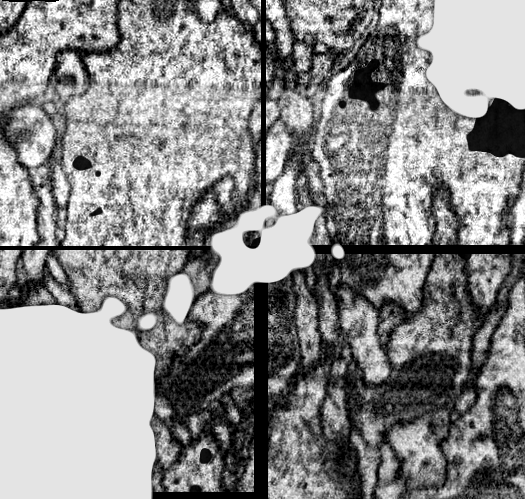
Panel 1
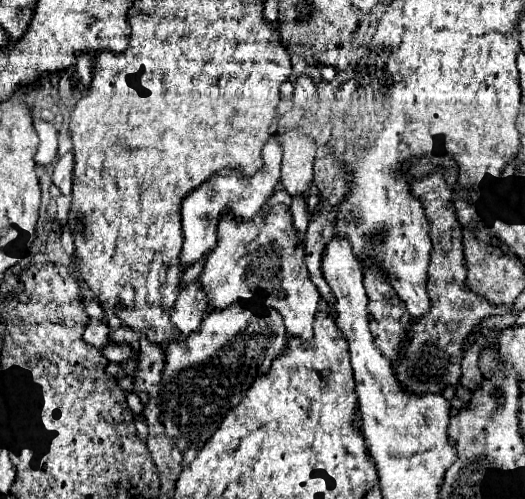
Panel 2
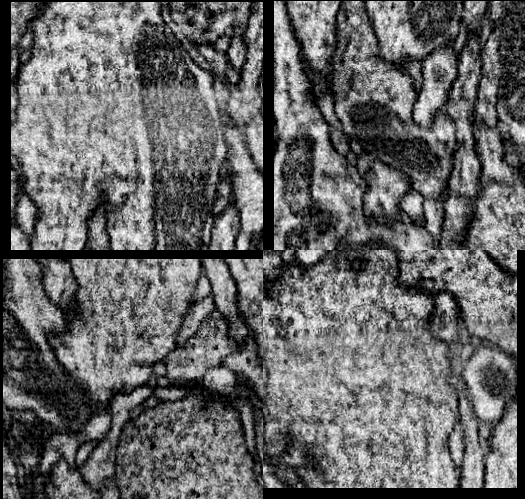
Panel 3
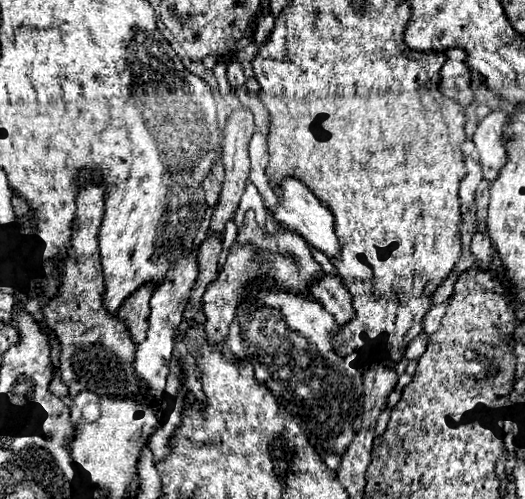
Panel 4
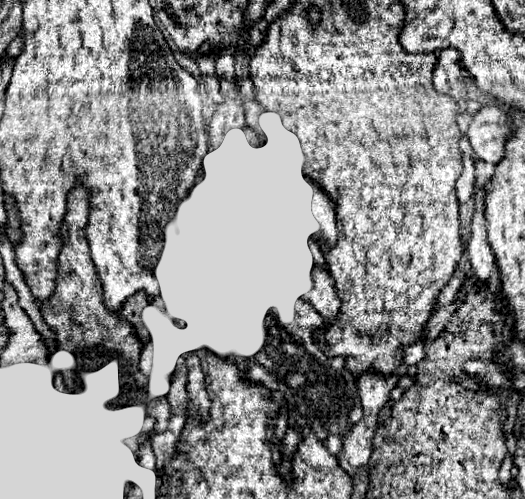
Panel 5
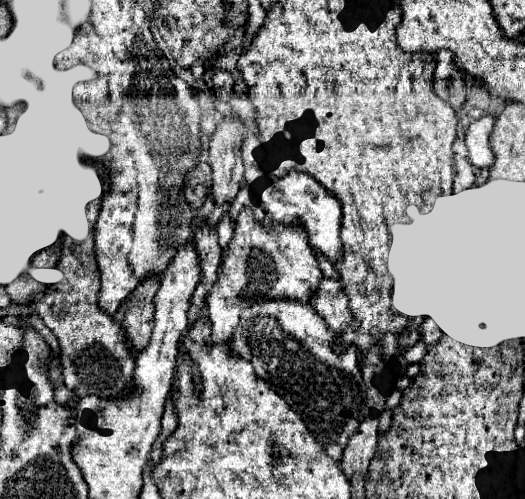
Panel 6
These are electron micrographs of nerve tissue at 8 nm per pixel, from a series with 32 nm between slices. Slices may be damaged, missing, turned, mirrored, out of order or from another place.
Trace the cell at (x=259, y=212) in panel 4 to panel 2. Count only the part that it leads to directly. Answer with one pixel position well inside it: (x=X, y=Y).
(x=280, y=197)

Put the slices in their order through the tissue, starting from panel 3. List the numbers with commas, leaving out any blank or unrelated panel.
3, 1, 5, 4, 6, 2

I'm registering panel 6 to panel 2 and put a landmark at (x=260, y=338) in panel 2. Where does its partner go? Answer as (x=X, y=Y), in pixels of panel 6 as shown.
(x=264, y=338)

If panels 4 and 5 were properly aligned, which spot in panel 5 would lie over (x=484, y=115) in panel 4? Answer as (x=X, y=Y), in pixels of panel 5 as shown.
(x=476, y=111)

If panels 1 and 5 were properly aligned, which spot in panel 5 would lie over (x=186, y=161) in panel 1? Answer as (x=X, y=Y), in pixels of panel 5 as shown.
(x=337, y=160)

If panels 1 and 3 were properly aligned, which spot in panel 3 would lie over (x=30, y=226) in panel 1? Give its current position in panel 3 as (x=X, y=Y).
(x=490, y=482)

